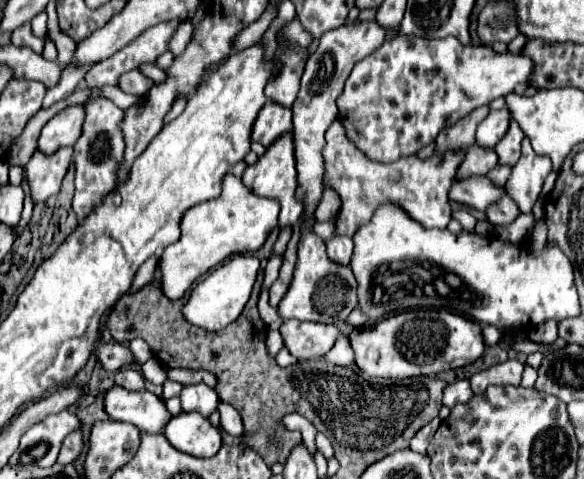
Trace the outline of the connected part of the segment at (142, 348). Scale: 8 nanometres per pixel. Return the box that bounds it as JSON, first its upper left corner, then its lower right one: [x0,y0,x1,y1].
[130,338,152,362]

